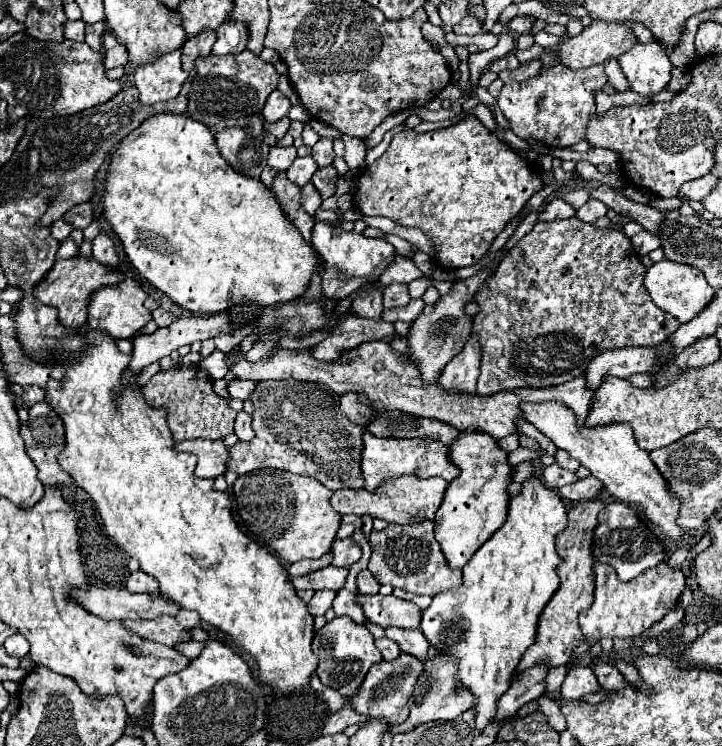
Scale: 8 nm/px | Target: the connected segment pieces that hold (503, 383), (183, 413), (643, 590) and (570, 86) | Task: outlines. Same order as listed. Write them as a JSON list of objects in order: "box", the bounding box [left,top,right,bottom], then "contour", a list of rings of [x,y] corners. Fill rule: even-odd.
[{"box":[474,216,680,396],"contour":[[[576,216],[566,218],[566,220],[536,222],[532,232],[526,234],[516,246],[510,248],[510,252],[502,258],[498,270],[494,272],[492,280],[488,278],[488,282],[476,294],[476,304],[480,306],[480,312],[474,316],[474,332],[478,334],[480,344],[482,344],[482,368],[480,368],[476,392],[480,396],[488,396],[488,394],[496,394],[500,390],[514,390],[514,388],[524,388],[524,386],[546,388],[546,386],[562,384],[562,382],[582,376],[586,372],[586,366],[590,364],[590,360],[606,350],[624,348],[624,346],[656,346],[656,344],[662,344],[664,340],[668,340],[668,336],[678,330],[680,322],[676,322],[670,314],[666,314],[652,302],[652,298],[644,286],[644,276],[646,276],[646,266],[640,262],[640,256],[632,248],[630,238],[622,230],[598,228],[596,224],[580,222]]]},{"box":[142,366,236,442],"contour":[[[174,366],[166,372],[158,372],[142,388],[148,404],[168,410],[168,426],[176,442],[208,438],[222,440],[234,432],[236,412],[228,406],[228,400],[220,398],[212,388],[212,378],[202,366]]]},{"box":[580,562,686,640],"contour":[[[596,562],[596,592],[594,604],[580,614],[580,628],[588,640],[600,638],[636,638],[656,622],[660,622],[678,602],[678,596],[686,588],[686,578],[682,570],[670,568],[668,564],[660,564],[630,582],[620,582],[616,570],[608,564]]]},{"box":[498,64,608,148],"contour":[[[556,64],[554,68],[542,68],[540,76],[526,82],[504,84],[498,106],[510,120],[516,136],[540,140],[552,148],[568,148],[586,136],[586,124],[596,112],[594,96],[608,82],[604,66],[596,64],[584,70],[570,70]]]}]

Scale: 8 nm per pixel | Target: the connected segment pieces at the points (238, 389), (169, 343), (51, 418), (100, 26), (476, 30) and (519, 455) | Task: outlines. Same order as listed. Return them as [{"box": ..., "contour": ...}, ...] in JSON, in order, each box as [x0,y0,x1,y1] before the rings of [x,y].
[{"box":[228,380,256,400],"contour":[[[232,380],[228,384],[228,392],[232,398],[238,398],[238,400],[248,400],[250,394],[254,392],[256,384],[254,382],[248,382],[248,380]]]},{"box":[126,312,232,380],"contour":[[[222,312],[222,314],[214,314],[214,316],[204,316],[204,318],[202,316],[178,318],[166,328],[158,328],[152,334],[138,336],[138,338],[134,338],[132,362],[130,362],[130,370],[126,372],[126,380],[134,372],[140,372],[144,366],[148,366],[148,364],[152,364],[152,362],[156,362],[156,360],[160,360],[164,356],[170,356],[174,350],[178,350],[184,344],[194,344],[194,342],[202,342],[202,340],[208,340],[208,338],[216,338],[220,332],[230,332],[230,330],[232,330],[232,318],[226,312]]]},{"box":[20,402,72,484],"contour":[[[40,402],[28,410],[28,422],[20,424],[20,434],[26,442],[26,454],[38,468],[42,484],[72,484],[72,478],[56,462],[56,454],[64,446],[64,424],[46,402]]]},{"box":[86,22,106,50],"contour":[[[98,22],[96,26],[88,26],[86,28],[86,44],[92,50],[100,50],[100,46],[102,46],[102,34],[104,32],[106,32],[106,24],[104,22]]]},{"box":[452,14,482,36],"contour":[[[472,14],[464,16],[464,20],[456,26],[452,26],[452,30],[456,34],[468,34],[468,36],[474,36],[474,34],[482,34],[482,22],[476,22],[476,18],[472,18]]]},{"box":[510,448,546,466],"contour":[[[518,448],[518,450],[514,450],[512,454],[510,454],[510,464],[512,466],[516,466],[516,464],[520,464],[520,462],[524,462],[524,460],[538,460],[542,454],[546,454],[542,448],[538,448],[538,450],[532,450],[532,448]]]}]

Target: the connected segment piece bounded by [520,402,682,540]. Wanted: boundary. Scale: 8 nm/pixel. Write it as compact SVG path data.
M524 402L520 406L522 416L526 422L536 426L544 436L548 436L560 450L566 450L572 458L576 458L584 468L590 470L594 478L598 478L606 492L610 492L620 502L638 504L644 508L646 520L660 526L662 532L670 540L678 540L682 536L680 526L676 526L676 514L680 508L680 502L676 502L674 494L668 494L664 486L664 480L660 478L658 470L650 462L648 452L640 450L634 442L632 426L626 422L614 422L606 426L578 426L576 414L564 404L564 402Z

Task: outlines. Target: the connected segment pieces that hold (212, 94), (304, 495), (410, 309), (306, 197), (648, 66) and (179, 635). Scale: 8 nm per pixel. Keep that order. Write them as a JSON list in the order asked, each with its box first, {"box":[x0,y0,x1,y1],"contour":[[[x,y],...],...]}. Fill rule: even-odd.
[{"box":[188,50,280,126],"contour":[[[244,50],[242,54],[230,56],[208,56],[196,64],[196,78],[192,80],[192,94],[188,104],[188,116],[200,120],[206,126],[214,126],[224,118],[242,118],[264,108],[266,98],[278,86],[280,74],[270,62],[264,62],[260,56]]]},{"box":[234,470,342,562],"contour":[[[256,470],[240,476],[234,486],[234,520],[258,544],[272,548],[284,562],[320,558],[332,550],[342,516],[330,506],[332,490],[316,478],[294,476],[280,470]]]},{"box":[382,300,424,322],"contour":[[[412,300],[410,304],[402,306],[402,308],[392,308],[392,310],[384,310],[382,312],[382,320],[386,322],[398,322],[398,320],[404,320],[404,322],[414,322],[418,318],[418,314],[424,310],[424,300]]]},{"box":[302,182,322,216],"contour":[[[308,182],[308,184],[302,188],[302,206],[304,206],[304,210],[308,210],[308,214],[314,216],[314,212],[320,208],[320,204],[322,204],[320,194],[316,194],[316,188]]]},{"box":[618,42,672,96],"contour":[[[660,42],[634,44],[628,52],[618,56],[618,62],[632,90],[642,96],[662,92],[672,76],[672,62]]]},{"box":[124,618,192,646],"contour":[[[152,618],[152,620],[140,620],[140,622],[124,622],[128,630],[134,634],[148,638],[152,642],[160,642],[166,646],[176,646],[182,642],[192,640],[188,630],[184,630],[174,618]]]}]

